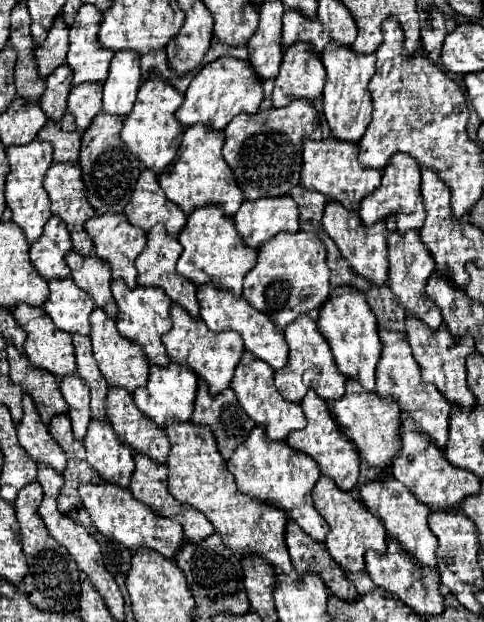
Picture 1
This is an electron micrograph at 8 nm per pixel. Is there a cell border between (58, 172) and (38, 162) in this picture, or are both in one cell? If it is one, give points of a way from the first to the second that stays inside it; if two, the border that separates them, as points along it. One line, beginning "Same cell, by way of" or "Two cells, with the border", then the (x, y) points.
Two cells, with the border (53, 162), (50, 168), (48, 168), (46, 177), (43, 181), (44, 188), (46, 189), (48, 196), (50, 197), (51, 211), (53, 215)

